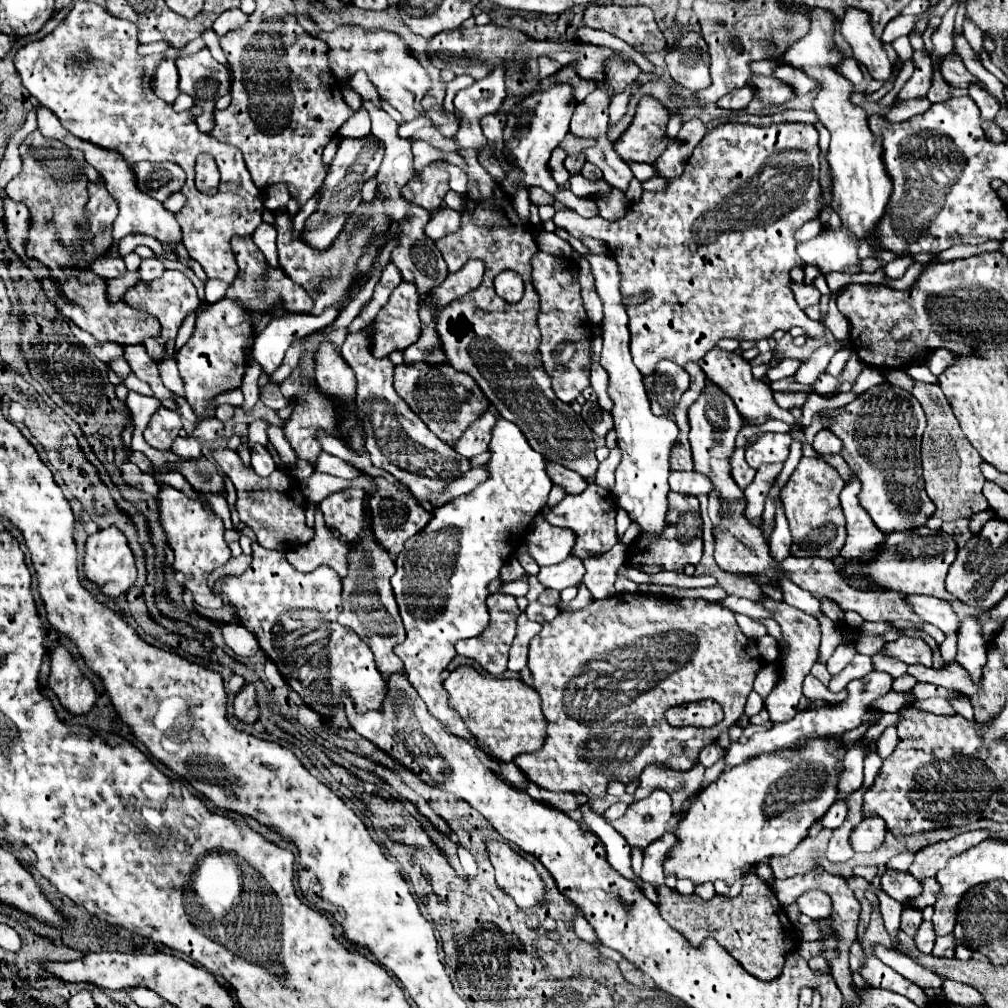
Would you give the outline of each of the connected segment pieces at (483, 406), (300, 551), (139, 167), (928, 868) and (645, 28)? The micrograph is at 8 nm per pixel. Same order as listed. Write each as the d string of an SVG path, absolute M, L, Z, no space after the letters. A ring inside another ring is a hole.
M418 363L418 367L398 365L394 371L394 389L408 403L408 407L426 423L426 427L450 447L454 447L454 443L462 437L470 423L474 423L490 407L490 401L486 399L478 383L474 383L474 379L470 379L470 375L466 375L464 371L454 371L454 367L446 363L438 367L422 363Z
M316 505L316 537L297 549L291 549L286 552L287 560L296 567L298 571L314 571L320 565L332 567L342 579L348 575L348 555L352 553L352 545L346 543L340 537L334 537L328 527L324 525L322 513Z
M142 161L132 167L132 173L136 175L136 183L140 191L146 195L164 201L172 193L180 191L186 175L180 167L174 167L172 163L150 163Z
M970 831L970 833L960 833L958 837L954 837L950 841L930 845L930 847L916 853L912 865L908 867L908 873L918 881L926 879L926 877L936 877L938 871L946 867L950 857L960 855L962 851L978 845L988 835L990 835L988 831Z
M590 5L584 9L582 21L586 27L608 31L644 55L668 45L654 15L646 15L644 5Z

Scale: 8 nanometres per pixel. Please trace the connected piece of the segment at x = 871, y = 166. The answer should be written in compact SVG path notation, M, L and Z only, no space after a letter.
M814 9L810 11L812 23L810 33L802 37L794 47L790 47L784 53L784 59L788 65L802 69L806 75L814 77L824 89L814 99L814 111L820 119L820 123L830 131L830 151L828 151L828 163L834 171L834 201L832 209L840 215L842 223L858 235L862 241L866 241L874 251L882 251L878 247L878 241L870 237L870 231L882 217L882 211L886 209L886 203L890 199L892 191L892 179L886 175L884 163L882 163L882 141L876 139L874 133L868 129L866 111L858 105L850 103L852 95L852 83L838 75L834 71L834 65L840 63L844 57L834 49L834 15L828 11Z

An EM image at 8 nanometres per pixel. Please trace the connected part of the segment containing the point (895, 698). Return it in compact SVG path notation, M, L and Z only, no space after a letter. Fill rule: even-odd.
M891 690L885 696L874 700L869 708L878 709L886 712L897 712L903 705L911 704L915 700L914 695L911 692L899 693Z

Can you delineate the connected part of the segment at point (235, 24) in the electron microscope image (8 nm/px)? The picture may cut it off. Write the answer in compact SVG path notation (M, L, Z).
M232 9L232 11L222 13L222 15L214 21L212 31L214 31L218 37L222 37L222 35L234 31L234 29L242 29L242 25L244 25L246 21L248 21L248 15L246 15L246 13L242 13L240 9Z

